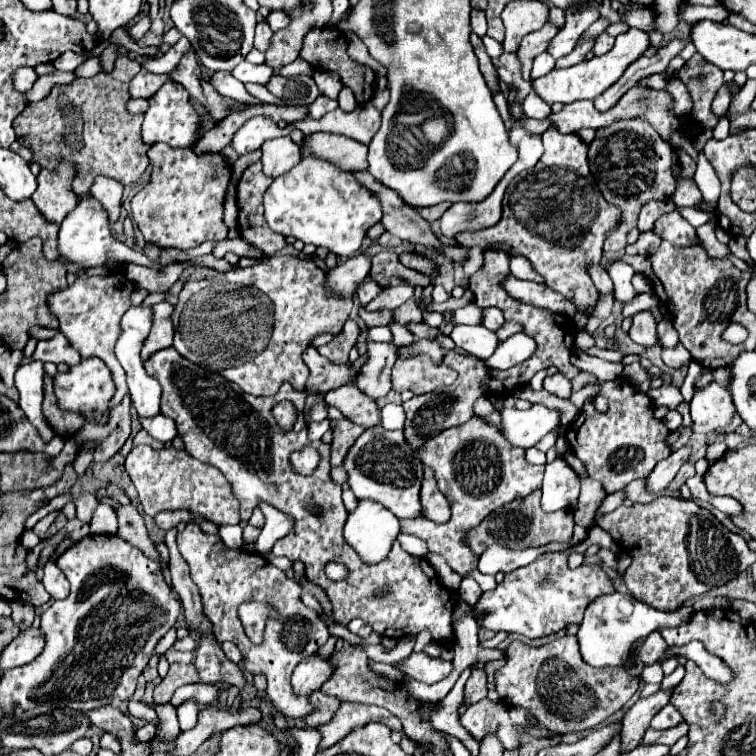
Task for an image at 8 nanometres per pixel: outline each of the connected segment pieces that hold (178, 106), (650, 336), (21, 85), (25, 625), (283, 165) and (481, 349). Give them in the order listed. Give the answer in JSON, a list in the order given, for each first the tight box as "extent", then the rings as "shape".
[{"extent":[141,81,199,149],"shape":[[[167,81],[153,97],[149,98],[149,107],[144,114],[143,127],[141,127],[143,143],[155,145],[161,141],[175,149],[177,147],[193,147],[195,141],[199,139],[197,131],[199,131],[199,115],[191,107],[187,91],[179,83]]]},{"extent":[629,311,657,347],"shape":[[[639,311],[633,315],[633,323],[629,329],[629,337],[643,345],[643,347],[651,347],[657,343],[657,331],[655,331],[657,323],[651,311]]]},{"extent":[13,67,37,93],"shape":[[[19,67],[19,69],[13,73],[13,85],[15,85],[17,91],[21,91],[21,93],[29,91],[29,89],[33,87],[35,79],[37,79],[37,73],[35,73],[33,67]]]},{"extent":[11,601,35,633],"shape":[[[13,601],[11,609],[13,609],[13,615],[11,615],[13,623],[19,627],[21,633],[27,631],[35,619],[35,607],[31,603],[25,603],[25,601]]]},{"extent":[261,137,301,179],"shape":[[[289,137],[265,141],[261,151],[263,151],[261,157],[263,173],[273,179],[291,171],[301,161],[301,149]]]},{"extent":[451,325,499,359],"shape":[[[458,325],[451,331],[451,339],[459,349],[471,353],[479,359],[489,359],[499,343],[497,335],[483,325]]]}]

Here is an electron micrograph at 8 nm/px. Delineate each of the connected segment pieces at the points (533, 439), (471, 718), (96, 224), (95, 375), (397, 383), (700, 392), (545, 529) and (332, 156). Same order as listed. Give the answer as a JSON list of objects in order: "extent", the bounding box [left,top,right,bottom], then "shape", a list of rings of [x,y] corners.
[{"extent":[501,399,559,447],"shape":[[[503,399],[501,409],[501,433],[513,447],[533,447],[539,443],[551,427],[559,425],[559,415],[545,405],[533,405],[527,411],[519,411],[515,407],[515,399]]]},{"extent":[459,699,529,749],"shape":[[[481,699],[461,715],[459,723],[471,733],[475,741],[483,741],[483,737],[495,735],[507,749],[511,749],[519,745],[517,729],[527,727],[527,715],[529,711],[511,707],[503,701],[493,703],[489,699]]]},{"extent":[57,197,161,271],"shape":[[[93,197],[79,201],[77,207],[63,219],[63,223],[59,227],[59,235],[57,235],[57,251],[63,261],[77,265],[81,271],[87,271],[89,267],[101,267],[109,259],[115,259],[117,263],[147,263],[147,267],[161,269],[159,263],[145,259],[145,255],[139,249],[131,249],[123,243],[117,243],[111,237],[109,219],[107,219],[103,207],[99,203],[95,203]]]},{"extent":[53,357,115,425],"shape":[[[89,357],[83,359],[79,365],[71,367],[67,373],[57,373],[53,377],[53,391],[57,397],[57,405],[61,411],[75,411],[83,419],[95,423],[95,425],[105,425],[109,417],[109,401],[115,395],[113,379],[109,375],[109,369],[101,359]]]},{"extent":[391,353,457,393],"shape":[[[419,353],[413,357],[399,357],[391,371],[393,391],[401,393],[405,389],[417,393],[429,393],[437,387],[451,385],[457,379],[457,371],[441,365],[435,365],[429,355]]]},{"extent":[689,381,735,433],"shape":[[[715,381],[697,389],[689,405],[691,405],[691,419],[697,433],[717,431],[729,425],[735,413],[729,391],[717,385]]]},{"extent":[469,491,573,555],"shape":[[[533,491],[533,495],[527,495],[523,499],[515,499],[513,503],[507,503],[505,507],[493,511],[489,517],[485,517],[471,533],[469,533],[469,549],[477,555],[481,555],[491,545],[501,545],[507,549],[525,549],[525,547],[543,547],[547,543],[567,543],[573,537],[573,511],[563,509],[555,513],[545,513],[541,509],[541,491]]]},{"extent":[303,133,367,173],"shape":[[[311,133],[305,137],[303,141],[303,151],[309,151],[311,157],[317,157],[317,159],[323,159],[323,161],[329,161],[333,163],[337,169],[341,171],[351,171],[351,173],[357,173],[357,171],[365,171],[367,169],[367,145],[355,141],[355,139],[349,139],[345,135],[335,135],[335,133]]]}]

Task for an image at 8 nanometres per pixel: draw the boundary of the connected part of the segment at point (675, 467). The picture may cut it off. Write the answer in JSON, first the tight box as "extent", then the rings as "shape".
{"extent":[645,447,689,493],"shape":[[[681,447],[679,451],[673,451],[667,459],[659,461],[655,465],[655,469],[645,477],[645,491],[647,493],[661,493],[669,487],[669,483],[673,481],[675,473],[679,471],[679,467],[685,463],[685,459],[689,457],[689,447]]]}

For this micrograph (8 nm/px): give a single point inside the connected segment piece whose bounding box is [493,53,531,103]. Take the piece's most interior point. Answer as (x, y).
(509, 72)

